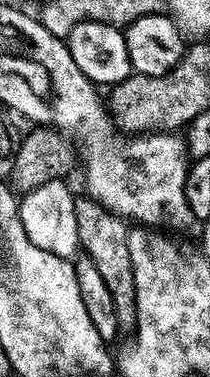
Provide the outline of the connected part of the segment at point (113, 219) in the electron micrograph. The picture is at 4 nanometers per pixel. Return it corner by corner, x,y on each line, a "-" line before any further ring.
90,196
76,197
75,215
77,216
77,236
82,253
91,258
93,264
97,264
97,272
101,272
105,285
113,295
113,308
117,308
117,324
120,331
134,331
135,281
133,280
133,260
129,260
128,223
118,214
100,206

